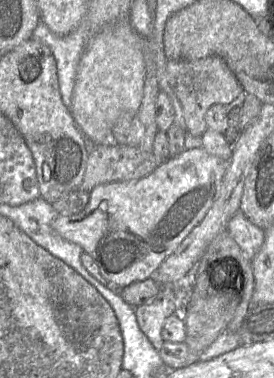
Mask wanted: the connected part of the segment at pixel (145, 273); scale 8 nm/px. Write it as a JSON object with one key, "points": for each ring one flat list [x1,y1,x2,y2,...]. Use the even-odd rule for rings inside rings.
{"points":[[202,147,185,149,179,155,170,157,168,160,161,163,152,173,139,180,116,181,100,184,94,187,90,192,89,200,82,211,73,215,58,214,52,224,52,228,64,239,78,244,85,253,89,254,95,260,101,275,119,289,123,289,134,282,143,281,153,277,165,259,178,248,193,228,201,222,217,198,217,193,221,188,223,178,228,167,228,162,229,161,225,161,217,156,209,154]]}

